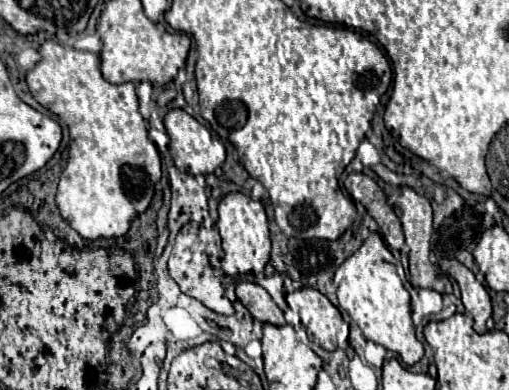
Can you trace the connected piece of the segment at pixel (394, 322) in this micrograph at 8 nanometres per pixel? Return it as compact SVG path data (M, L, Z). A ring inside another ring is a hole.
M371 233L363 241L363 245L335 273L339 307L345 309L349 313L349 317L359 325L365 339L375 341L375 343L383 345L385 349L399 353L405 365L415 365L424 356L425 351L423 344L419 343L415 337L413 323L415 326L420 325L423 319L429 315L423 315L423 305L421 305L419 290L417 290L418 297L412 310L411 321L411 297L407 290L415 288L407 280L401 262L393 261L397 268L395 269L395 265L387 259L393 259L393 255L387 249L383 237L379 233Z

